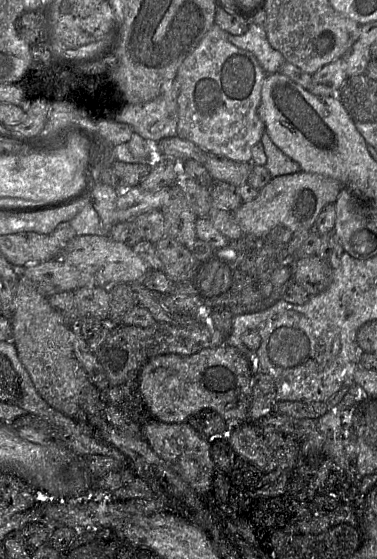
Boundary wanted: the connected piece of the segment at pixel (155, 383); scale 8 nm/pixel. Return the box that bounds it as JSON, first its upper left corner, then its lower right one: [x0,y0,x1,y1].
[139,345,254,423]

